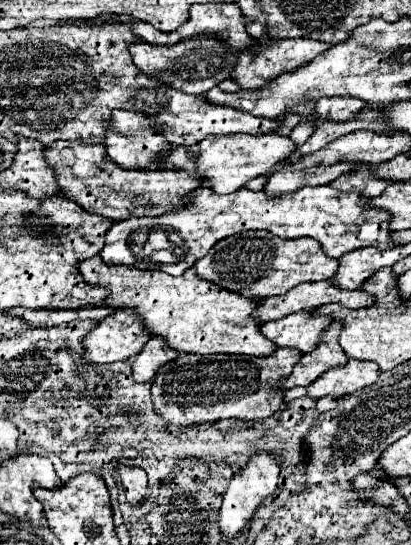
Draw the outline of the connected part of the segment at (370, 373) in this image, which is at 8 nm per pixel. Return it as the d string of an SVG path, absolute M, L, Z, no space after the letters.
M349 359L345 367L335 367L323 373L315 383L307 387L307 395L321 399L327 395L351 395L357 389L373 385L379 379L379 367L371 361Z

